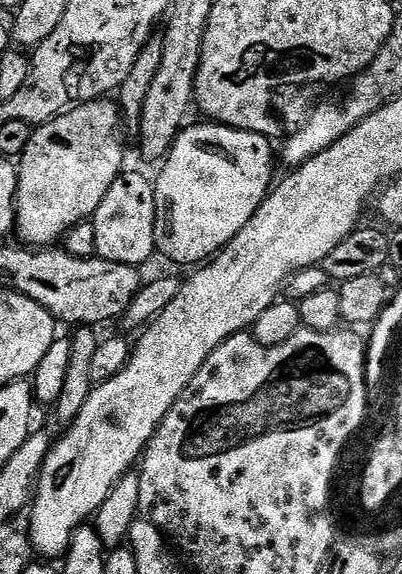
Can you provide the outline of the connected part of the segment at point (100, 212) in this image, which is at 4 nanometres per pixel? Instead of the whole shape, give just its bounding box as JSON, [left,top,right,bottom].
[91,172,157,267]

